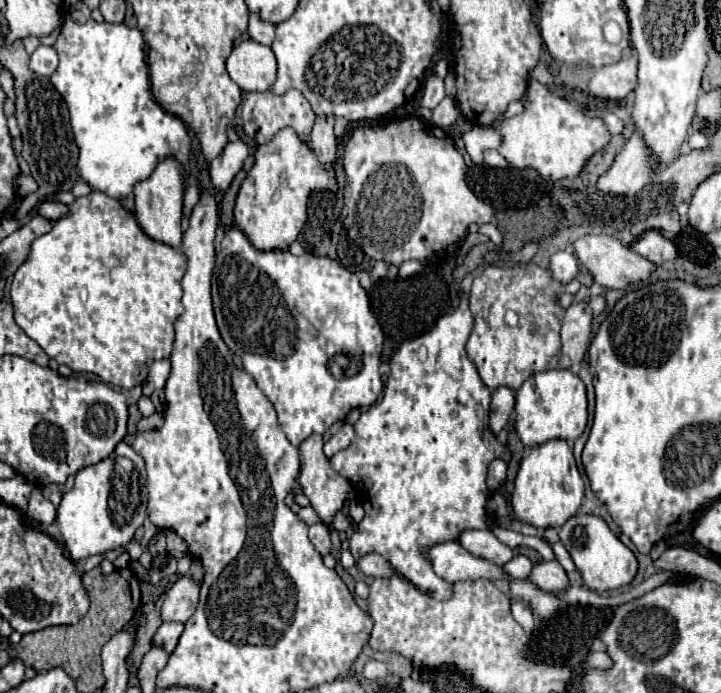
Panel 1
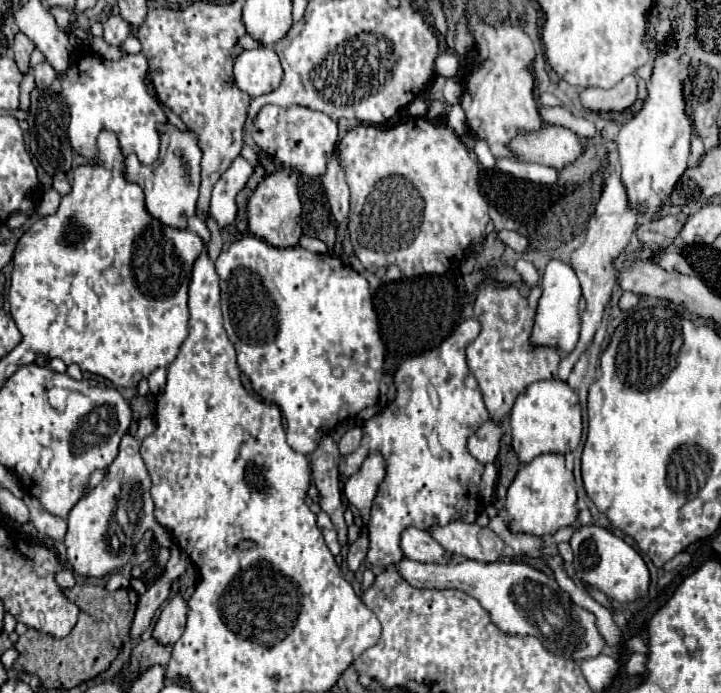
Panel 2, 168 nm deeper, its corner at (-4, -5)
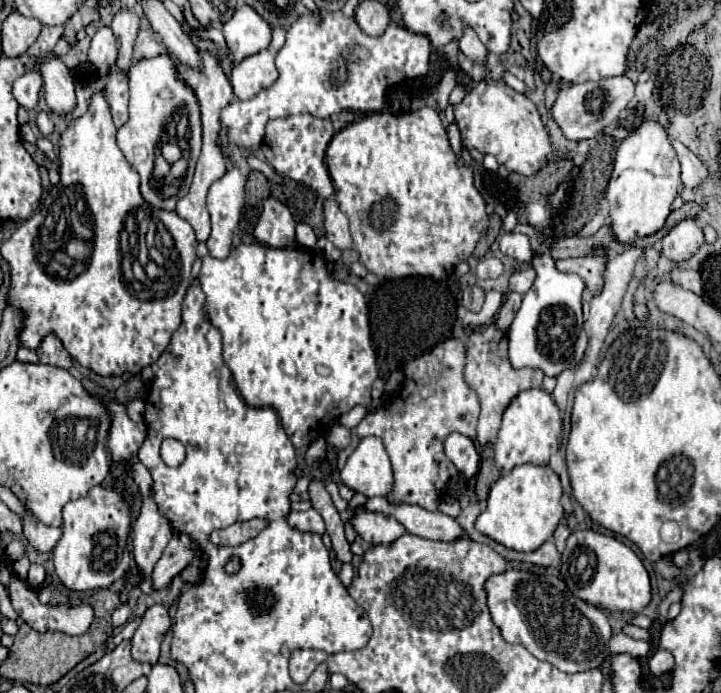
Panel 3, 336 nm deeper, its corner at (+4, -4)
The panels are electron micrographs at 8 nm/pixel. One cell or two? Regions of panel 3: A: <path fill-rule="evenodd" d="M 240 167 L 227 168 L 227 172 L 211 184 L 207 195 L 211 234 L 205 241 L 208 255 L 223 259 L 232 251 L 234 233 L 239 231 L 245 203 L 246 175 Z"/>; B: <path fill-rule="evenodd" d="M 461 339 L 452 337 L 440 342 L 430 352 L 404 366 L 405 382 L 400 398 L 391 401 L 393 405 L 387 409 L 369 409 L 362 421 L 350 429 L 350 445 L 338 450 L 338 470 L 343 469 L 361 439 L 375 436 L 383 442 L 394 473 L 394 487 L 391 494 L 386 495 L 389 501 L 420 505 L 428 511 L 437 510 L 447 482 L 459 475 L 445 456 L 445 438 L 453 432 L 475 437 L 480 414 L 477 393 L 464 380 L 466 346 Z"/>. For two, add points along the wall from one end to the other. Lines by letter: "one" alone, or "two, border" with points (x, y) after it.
A: one
B: one

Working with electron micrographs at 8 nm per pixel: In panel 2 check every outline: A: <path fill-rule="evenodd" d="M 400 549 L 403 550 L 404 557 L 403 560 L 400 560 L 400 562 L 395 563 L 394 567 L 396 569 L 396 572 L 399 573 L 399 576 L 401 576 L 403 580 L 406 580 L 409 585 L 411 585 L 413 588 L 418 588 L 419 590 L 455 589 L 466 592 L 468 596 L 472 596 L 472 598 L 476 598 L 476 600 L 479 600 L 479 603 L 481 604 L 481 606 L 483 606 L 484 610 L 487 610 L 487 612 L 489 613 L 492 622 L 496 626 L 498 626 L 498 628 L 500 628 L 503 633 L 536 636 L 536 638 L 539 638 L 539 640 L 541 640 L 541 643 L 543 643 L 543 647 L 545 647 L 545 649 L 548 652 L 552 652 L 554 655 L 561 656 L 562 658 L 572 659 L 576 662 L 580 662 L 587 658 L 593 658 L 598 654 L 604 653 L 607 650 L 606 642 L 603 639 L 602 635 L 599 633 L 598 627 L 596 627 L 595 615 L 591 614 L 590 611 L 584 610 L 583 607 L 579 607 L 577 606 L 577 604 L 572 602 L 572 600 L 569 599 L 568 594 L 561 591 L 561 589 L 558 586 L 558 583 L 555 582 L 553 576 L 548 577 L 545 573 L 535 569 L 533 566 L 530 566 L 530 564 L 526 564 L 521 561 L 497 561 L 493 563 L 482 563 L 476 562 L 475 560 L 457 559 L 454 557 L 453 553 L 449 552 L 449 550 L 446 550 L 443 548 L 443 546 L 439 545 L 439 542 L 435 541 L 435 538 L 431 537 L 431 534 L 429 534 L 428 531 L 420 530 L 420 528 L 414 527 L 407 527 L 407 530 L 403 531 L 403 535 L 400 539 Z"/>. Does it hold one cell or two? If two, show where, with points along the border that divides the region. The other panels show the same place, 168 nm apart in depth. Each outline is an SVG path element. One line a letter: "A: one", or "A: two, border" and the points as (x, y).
A: two, border (404, 557), (421, 562), (442, 564), (450, 562), (454, 557)

